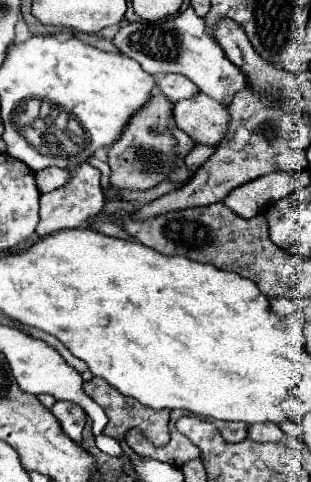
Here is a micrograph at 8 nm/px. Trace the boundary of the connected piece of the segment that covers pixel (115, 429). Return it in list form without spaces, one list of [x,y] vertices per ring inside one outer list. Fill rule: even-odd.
[[[93,377],[91,381],[83,383],[83,391],[95,401],[99,403],[107,417],[109,417],[109,423],[105,427],[105,435],[117,439],[119,443],[125,443],[125,437],[127,437],[127,431],[131,429],[137,429],[141,431],[155,447],[163,447],[167,441],[169,441],[169,429],[167,429],[167,423],[169,423],[169,409],[151,409],[151,407],[143,407],[137,399],[127,399],[125,395],[121,395],[119,391],[115,391],[115,387],[111,387],[107,381],[99,379],[99,377]]]

